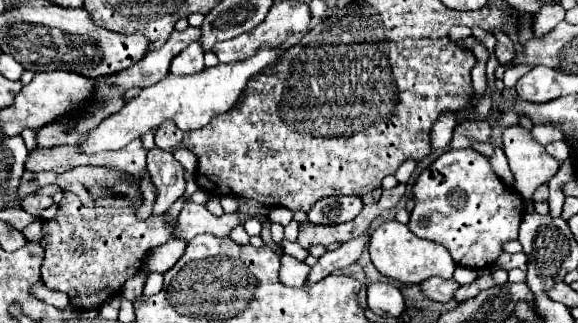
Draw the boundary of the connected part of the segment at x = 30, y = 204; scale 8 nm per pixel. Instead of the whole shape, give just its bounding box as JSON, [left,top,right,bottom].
[21,194,53,216]

